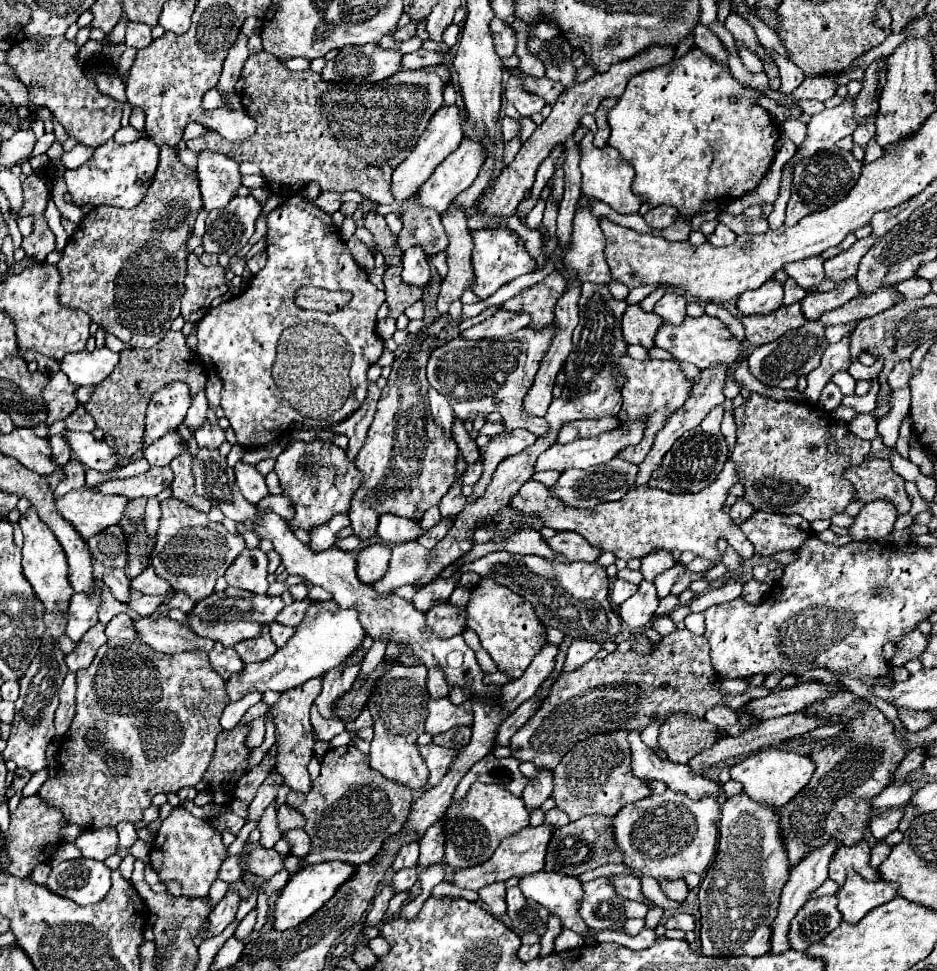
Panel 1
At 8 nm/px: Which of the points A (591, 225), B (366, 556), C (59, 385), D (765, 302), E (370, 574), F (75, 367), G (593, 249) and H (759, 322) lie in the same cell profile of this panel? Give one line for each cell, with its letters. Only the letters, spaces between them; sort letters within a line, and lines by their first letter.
A G
B E
C
D
F
H

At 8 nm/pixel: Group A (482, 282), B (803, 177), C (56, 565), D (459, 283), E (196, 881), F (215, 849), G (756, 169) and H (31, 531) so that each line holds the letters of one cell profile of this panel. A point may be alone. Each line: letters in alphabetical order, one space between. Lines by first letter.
A
B
C H
D
E F
G

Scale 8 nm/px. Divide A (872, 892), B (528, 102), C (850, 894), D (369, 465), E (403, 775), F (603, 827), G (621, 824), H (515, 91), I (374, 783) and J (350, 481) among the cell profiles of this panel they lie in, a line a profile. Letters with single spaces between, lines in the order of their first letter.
A C
B H
D
E
F
G
I
J

